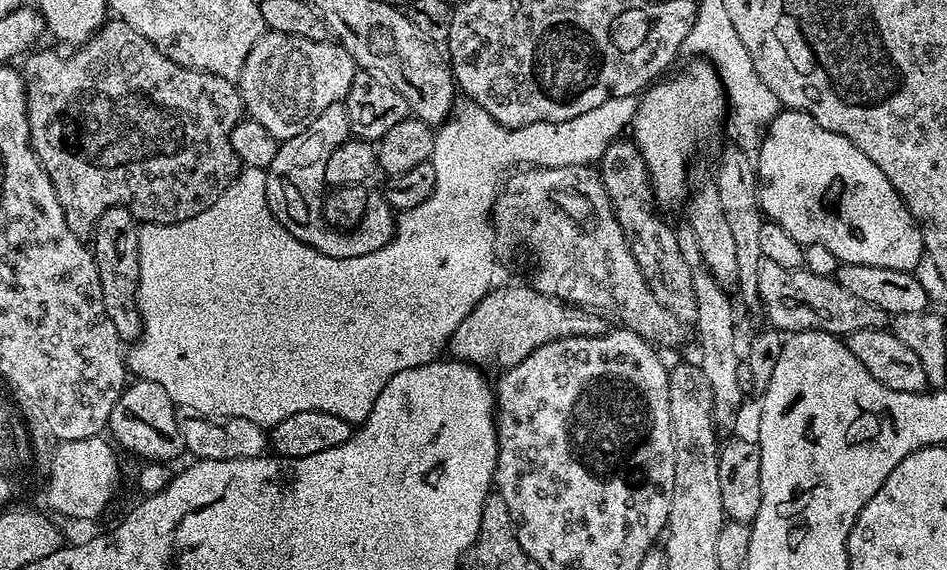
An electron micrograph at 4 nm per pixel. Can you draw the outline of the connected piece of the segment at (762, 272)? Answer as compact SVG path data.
M765 259L758 270L758 294L759 307L772 323L769 325L784 334L822 330L847 338L851 332L888 328L890 324L889 313L848 293L832 276L819 276L805 267L787 268Z

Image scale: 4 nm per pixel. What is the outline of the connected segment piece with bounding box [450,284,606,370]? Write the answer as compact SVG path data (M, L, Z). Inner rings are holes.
M512 284L509 288L496 286L485 294L474 310L470 310L470 314L466 314L466 318L462 318L462 326L458 326L452 335L450 352L465 364L485 366L498 363L501 369L507 370L538 350L538 346L546 346L546 342L575 336L600 336L606 330L604 323L606 320L601 313L566 304L534 287L523 288L520 284Z

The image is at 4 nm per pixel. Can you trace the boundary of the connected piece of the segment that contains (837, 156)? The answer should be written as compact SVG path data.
M791 110L779 112L772 125L768 127L768 133L764 135L764 141L754 163L756 165L756 178L760 181L761 213L778 226L782 226L782 230L786 230L786 234L790 234L790 238L794 238L799 244L824 246L836 256L840 264L882 266L886 270L902 270L910 273L915 273L918 262L925 259L924 239L920 233L920 226L902 202L898 190L894 190L894 186L890 186L890 178L886 178L886 174L882 174L882 170L878 170L878 166L874 166L874 162L870 162L870 158L866 158L866 154L862 154L862 150L858 150L858 146L854 146L854 142L842 138L842 134L834 134L830 130L818 126L818 122L814 122L814 118L810 118L810 114Z

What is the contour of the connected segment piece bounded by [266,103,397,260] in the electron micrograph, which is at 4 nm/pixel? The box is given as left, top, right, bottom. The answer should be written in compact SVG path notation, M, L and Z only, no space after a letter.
M343 103L322 110L314 122L310 122L308 131L294 138L283 141L279 145L273 162L266 170L266 198L274 218L298 242L318 250L323 256L330 258L362 258L362 254L374 254L374 250L382 250L396 233L397 213L390 206L383 191L372 190L368 194L368 205L362 222L351 230L335 228L326 222L324 217L324 198L326 185L326 162L342 142L350 139L350 118L346 114Z

